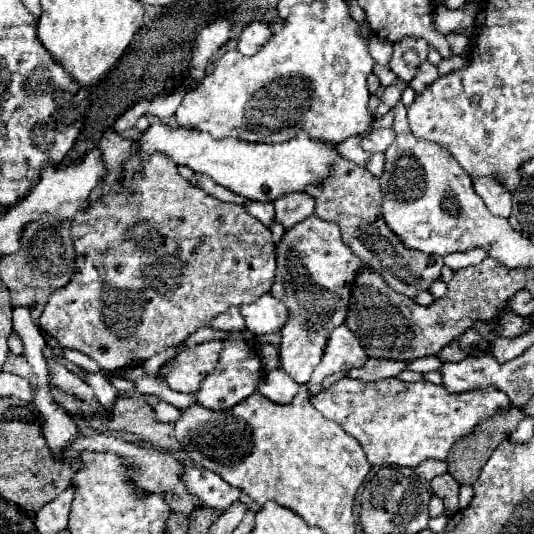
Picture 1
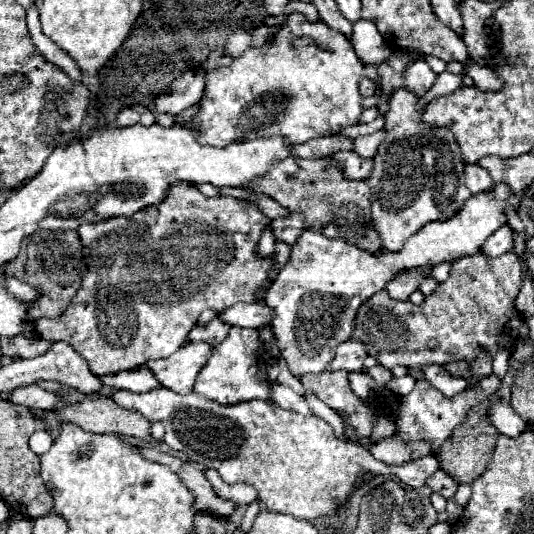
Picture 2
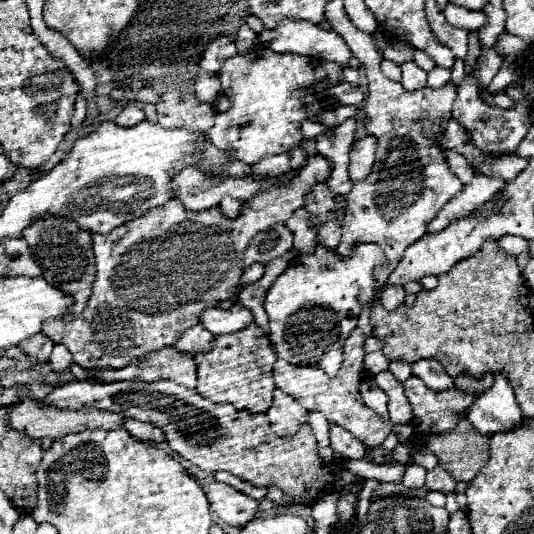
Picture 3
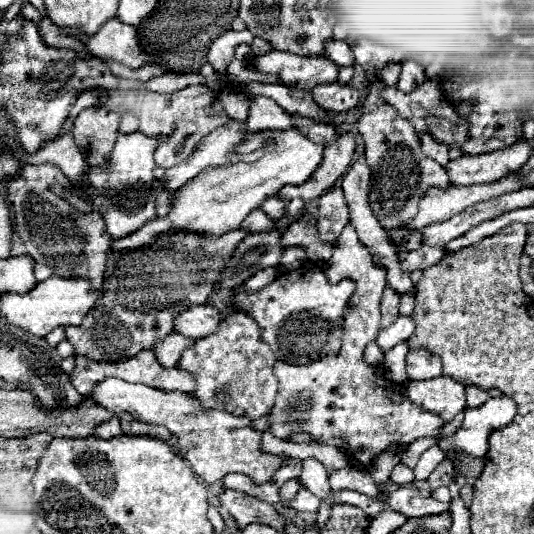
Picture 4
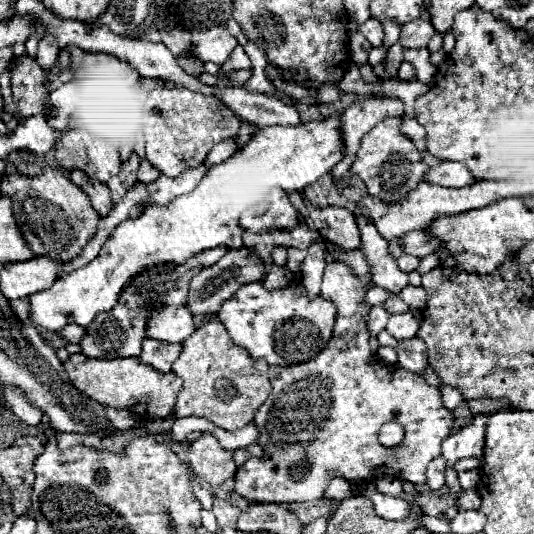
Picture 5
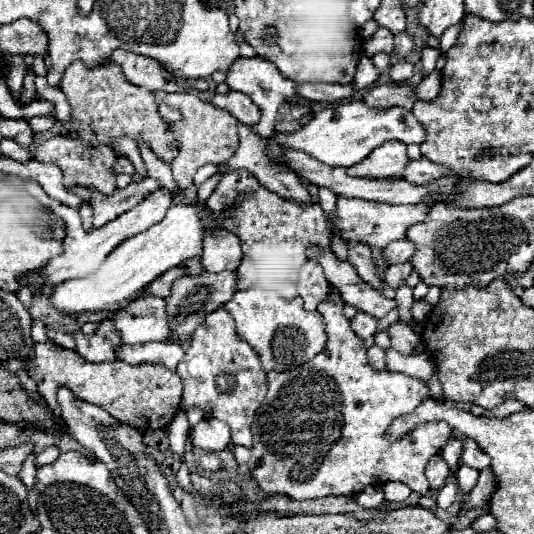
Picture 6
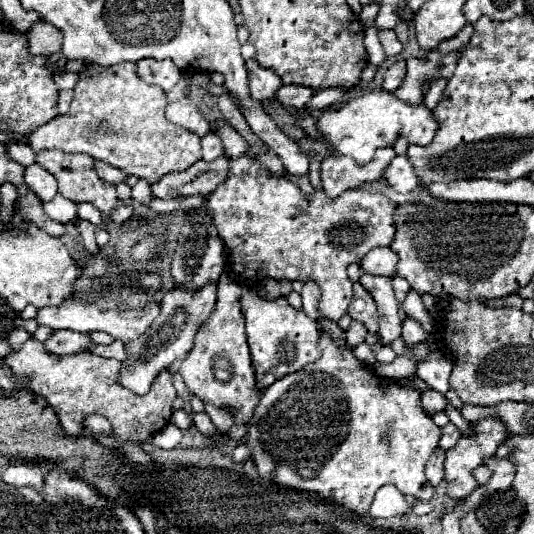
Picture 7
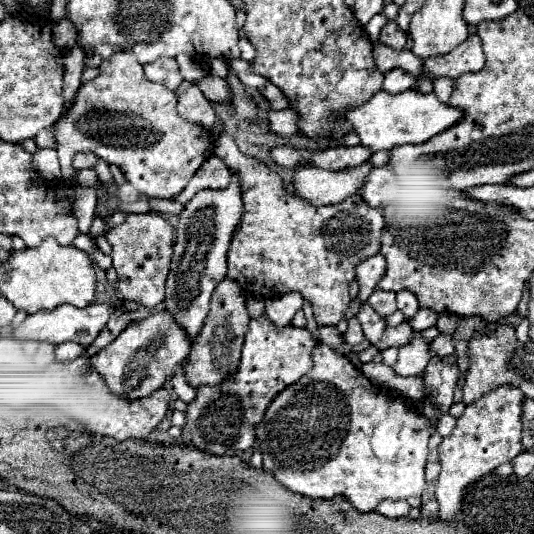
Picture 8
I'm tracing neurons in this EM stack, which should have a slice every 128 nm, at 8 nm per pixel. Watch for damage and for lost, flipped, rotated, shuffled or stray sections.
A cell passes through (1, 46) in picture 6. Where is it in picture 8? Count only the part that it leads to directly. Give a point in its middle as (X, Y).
(63, 35)

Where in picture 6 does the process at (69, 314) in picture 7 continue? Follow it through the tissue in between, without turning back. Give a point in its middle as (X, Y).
(144, 320)

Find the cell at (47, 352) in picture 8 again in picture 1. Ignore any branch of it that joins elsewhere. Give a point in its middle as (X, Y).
(153, 265)

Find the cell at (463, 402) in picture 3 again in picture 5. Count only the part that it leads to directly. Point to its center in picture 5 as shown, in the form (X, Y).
(452, 397)

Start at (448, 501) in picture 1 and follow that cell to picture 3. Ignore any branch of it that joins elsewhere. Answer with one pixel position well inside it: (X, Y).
(438, 480)

